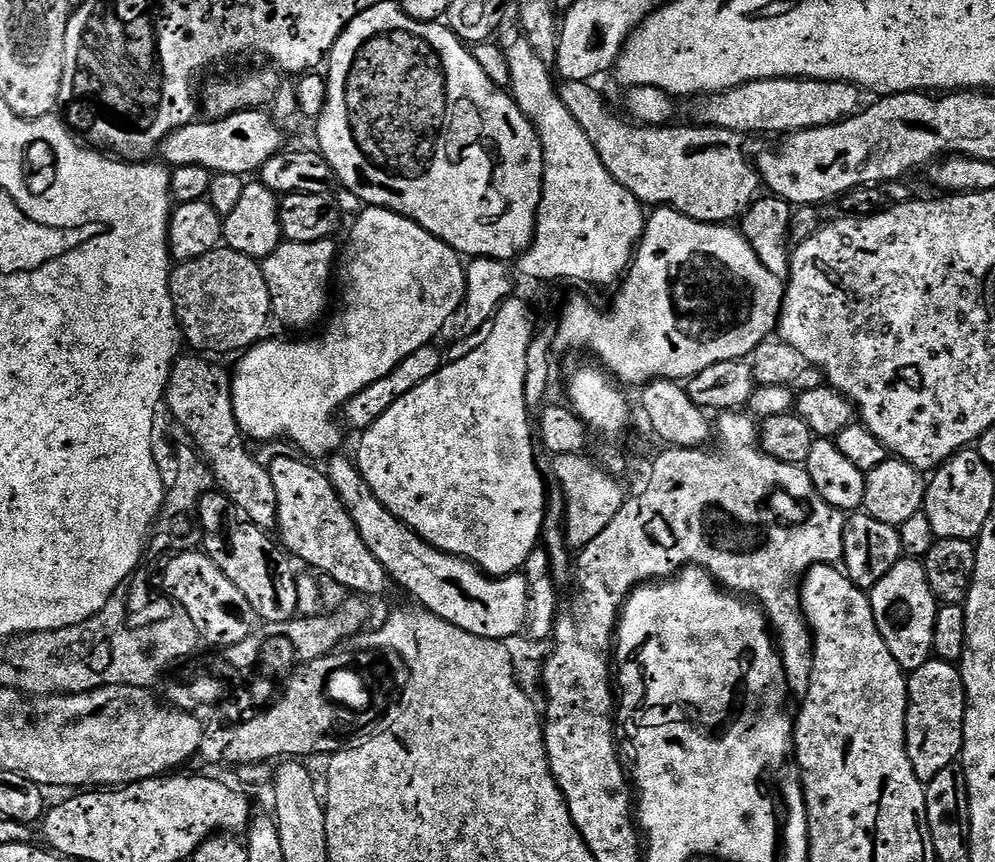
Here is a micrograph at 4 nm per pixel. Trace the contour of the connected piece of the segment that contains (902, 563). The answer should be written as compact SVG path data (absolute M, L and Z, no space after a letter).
M911 558L899 560L890 574L886 574L882 582L872 587L870 599L876 625L884 640L892 640L892 644L896 644L896 636L904 636L904 632L924 632L924 636L928 636L928 632L934 632L938 601L930 590L921 561Z

